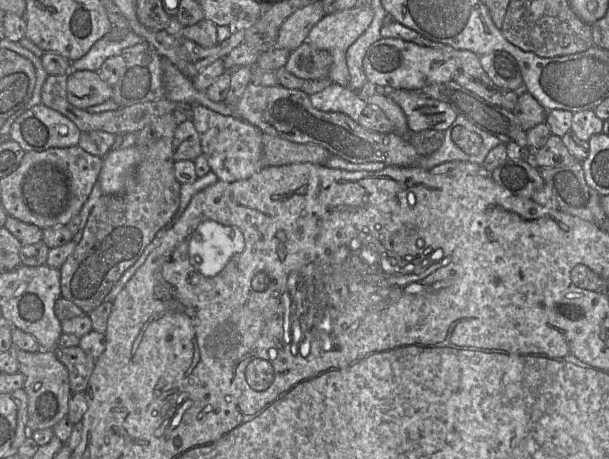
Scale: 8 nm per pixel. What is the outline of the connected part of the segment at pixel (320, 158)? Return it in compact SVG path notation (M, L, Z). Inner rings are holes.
M263 134L262 163L266 166L281 166L294 163L326 165L332 154L316 144L301 144L290 140Z

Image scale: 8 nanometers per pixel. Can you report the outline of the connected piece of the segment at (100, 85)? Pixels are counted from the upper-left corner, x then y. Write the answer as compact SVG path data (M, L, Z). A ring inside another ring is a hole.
M74 71L67 75L66 93L70 104L86 110L112 99L113 86L106 83L97 71Z

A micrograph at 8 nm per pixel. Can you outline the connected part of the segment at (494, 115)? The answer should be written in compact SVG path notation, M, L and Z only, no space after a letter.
M452 80L441 84L433 84L419 91L428 98L448 103L458 115L463 115L475 126L498 137L503 143L515 142L521 147L529 147L528 131L524 130L516 114L500 105L494 104L476 93L462 87Z

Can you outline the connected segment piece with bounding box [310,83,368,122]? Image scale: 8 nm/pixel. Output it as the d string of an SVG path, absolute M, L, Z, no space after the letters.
M337 83L310 95L310 99L314 107L322 111L345 113L357 122L368 105L356 91Z

